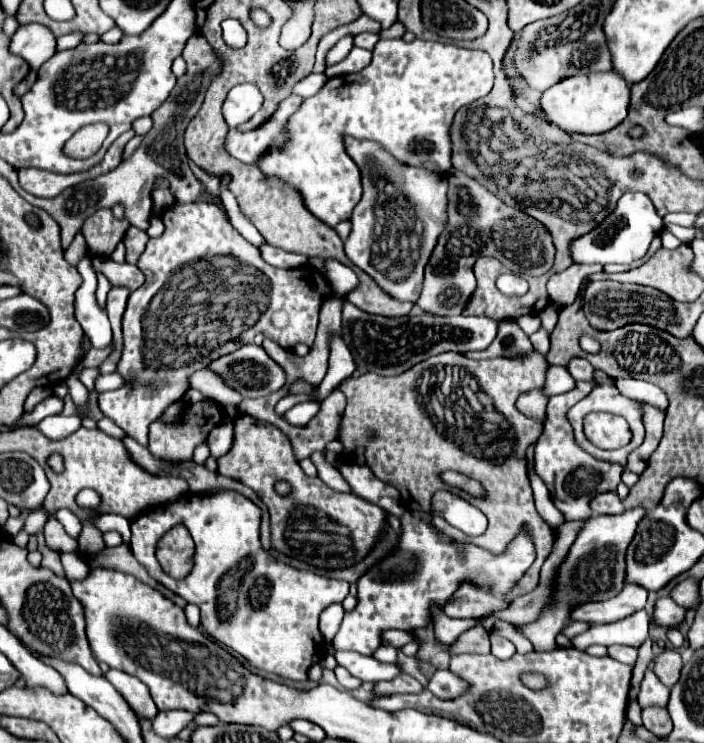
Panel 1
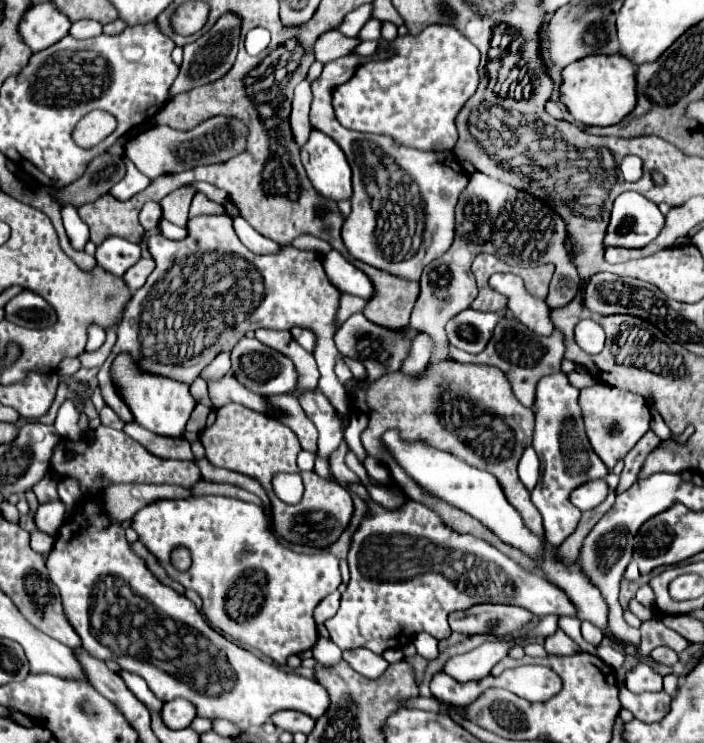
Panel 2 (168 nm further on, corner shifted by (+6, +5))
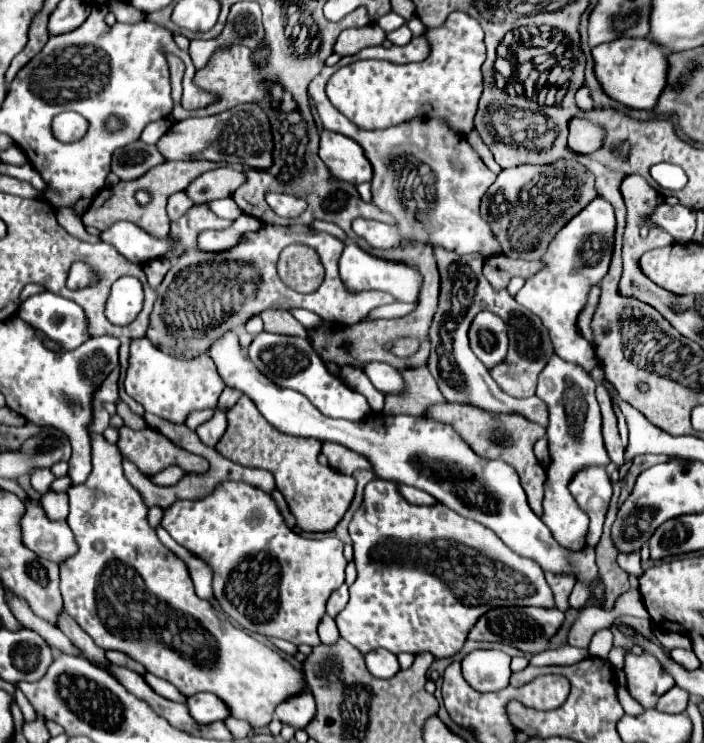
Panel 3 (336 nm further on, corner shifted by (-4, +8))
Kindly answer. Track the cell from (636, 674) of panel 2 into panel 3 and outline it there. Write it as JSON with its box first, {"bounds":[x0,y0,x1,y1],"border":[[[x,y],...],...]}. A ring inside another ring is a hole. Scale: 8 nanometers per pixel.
{"bounds":[624,652,676,708],"border":[[[628,652],[624,656],[624,674],[630,696],[642,708],[656,708],[658,698],[676,684],[654,654],[638,656]]]}

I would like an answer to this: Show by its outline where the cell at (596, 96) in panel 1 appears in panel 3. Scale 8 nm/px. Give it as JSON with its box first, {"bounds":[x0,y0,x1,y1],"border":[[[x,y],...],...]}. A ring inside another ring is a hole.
{"bounds":[592,38,668,108],"border":[[[618,38],[592,48],[596,76],[604,92],[632,108],[654,108],[668,76],[668,52],[650,38]]]}

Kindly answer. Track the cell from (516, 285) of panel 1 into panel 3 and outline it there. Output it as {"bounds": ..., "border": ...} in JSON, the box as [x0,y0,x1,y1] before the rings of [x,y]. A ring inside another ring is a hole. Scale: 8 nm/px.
{"bounds":[514,198,616,372],"border":[[[594,198],[584,210],[580,210],[548,244],[548,250],[540,258],[542,268],[534,276],[526,278],[524,288],[514,296],[514,300],[536,314],[548,328],[554,350],[566,362],[582,366],[590,372],[598,360],[592,346],[578,332],[578,314],[586,306],[592,286],[600,286],[608,272],[612,250],[614,250],[616,218],[614,208],[604,198]]]}

